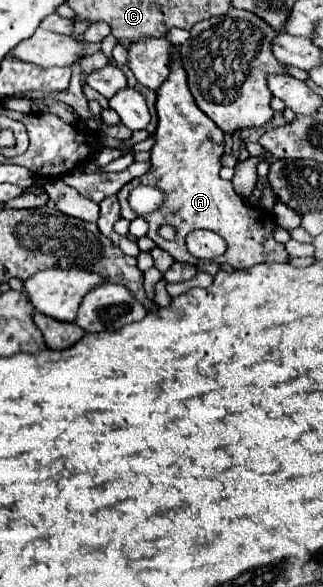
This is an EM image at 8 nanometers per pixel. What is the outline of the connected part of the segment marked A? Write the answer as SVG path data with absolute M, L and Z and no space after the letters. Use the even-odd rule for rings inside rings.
M177 61L177 67L173 67L173 75L169 75L169 79L161 85L161 95L157 95L157 115L159 125L155 131L157 143L151 149L151 169L141 179L127 183L117 193L117 199L121 203L121 215L129 221L139 217L129 207L127 195L139 183L147 183L161 189L169 203L161 205L155 213L147 213L143 217L149 223L147 235L175 261L195 265L195 257L185 247L187 233L199 227L217 227L217 233L227 243L227 251L221 257L217 257L217 263L229 263L235 269L247 269L263 261L287 263L289 253L285 251L285 245L273 239L273 231L277 227L275 217L271 217L269 211L265 213L259 207L249 207L241 203L241 197L233 191L233 183L219 177L219 157L223 155L223 131L213 127L213 123L209 123L209 119L205 119L205 115L197 111L197 105L189 95L181 61ZM161 225L173 225L177 229L173 241L167 241L159 235Z

